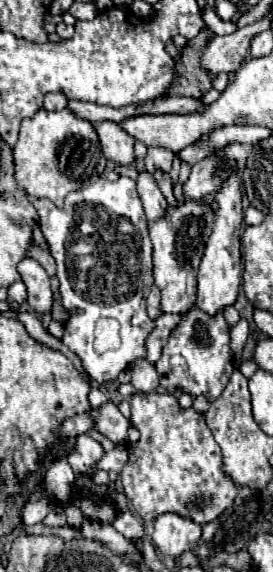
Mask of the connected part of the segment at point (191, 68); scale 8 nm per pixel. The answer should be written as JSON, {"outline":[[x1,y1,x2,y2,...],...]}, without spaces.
{"outline":[[202,28,200,34,194,40,190,40,188,46,182,50,182,60,176,64,178,80,172,84,168,94,202,98,212,88,214,74,204,70,200,64,204,48,210,38,212,38,210,28]]}

